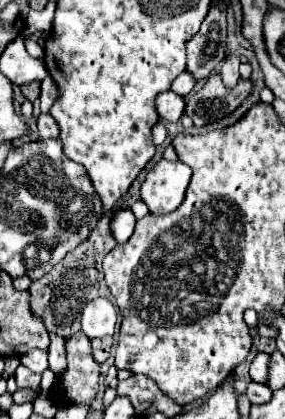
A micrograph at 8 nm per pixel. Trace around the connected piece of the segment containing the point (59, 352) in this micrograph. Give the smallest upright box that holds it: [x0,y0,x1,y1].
[49,335,67,377]

